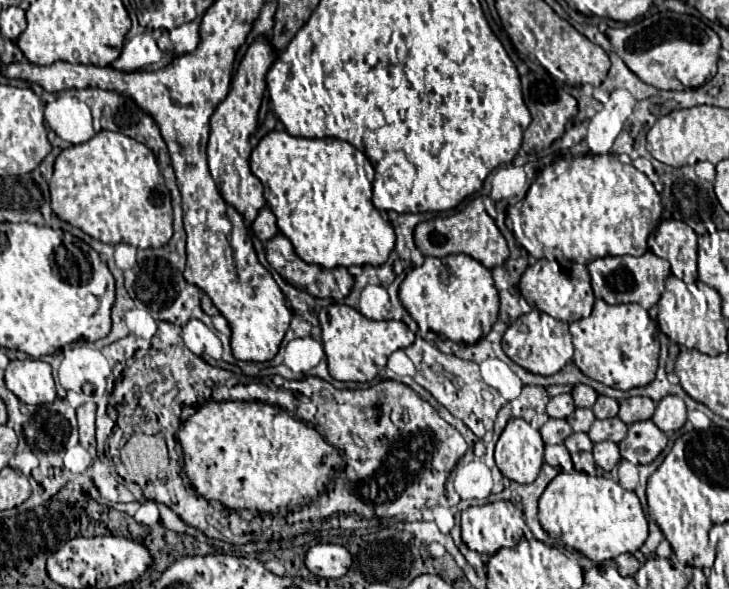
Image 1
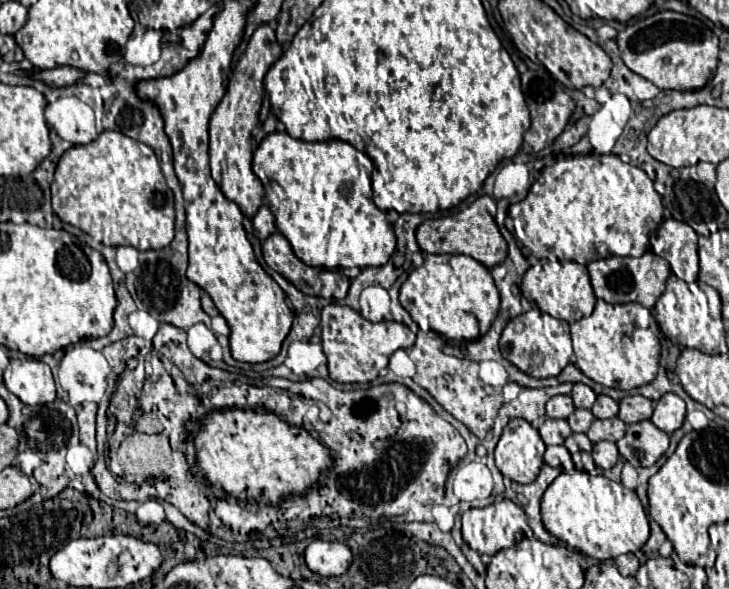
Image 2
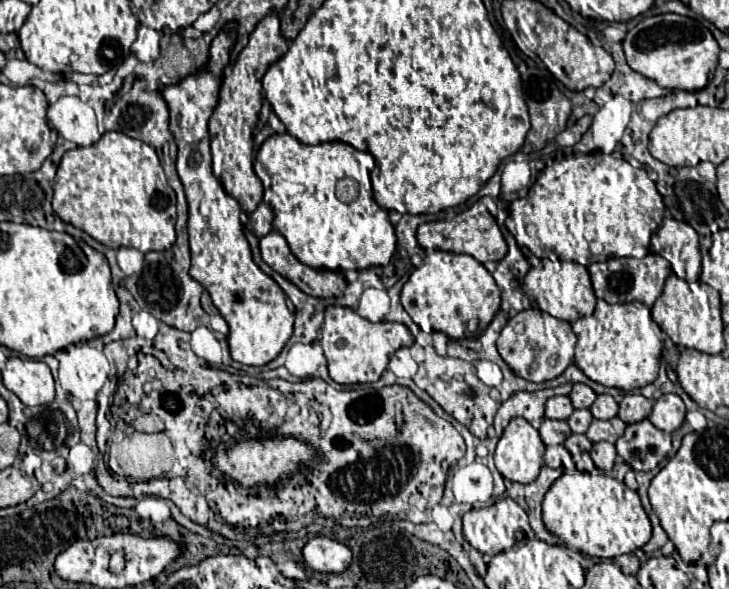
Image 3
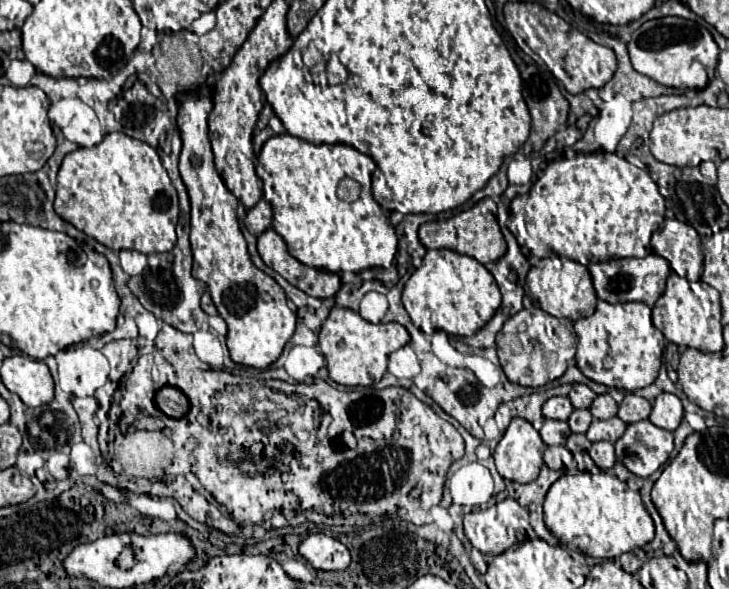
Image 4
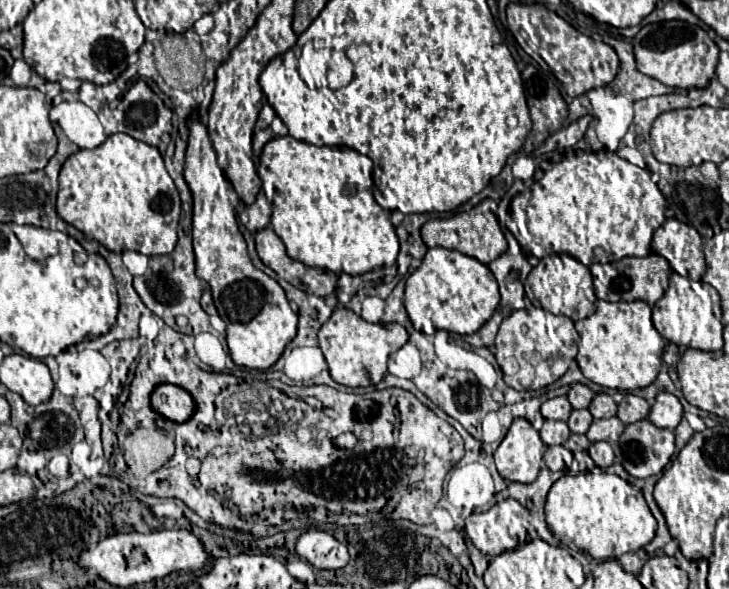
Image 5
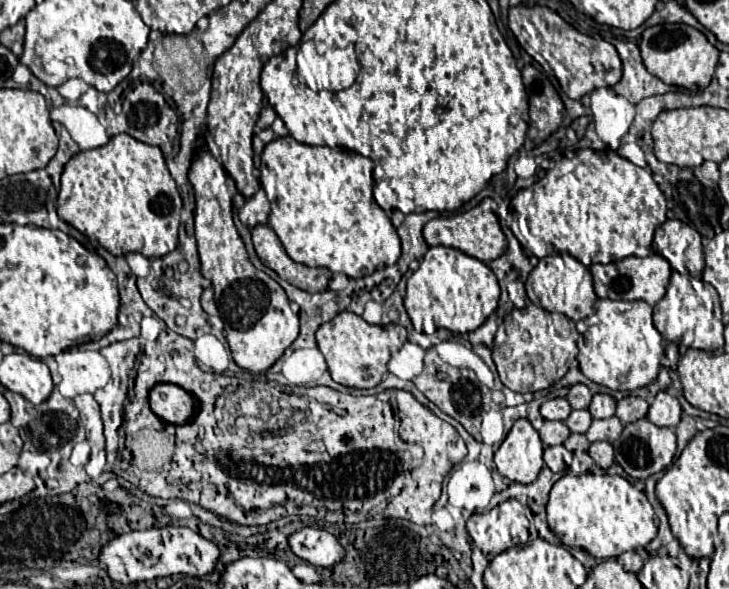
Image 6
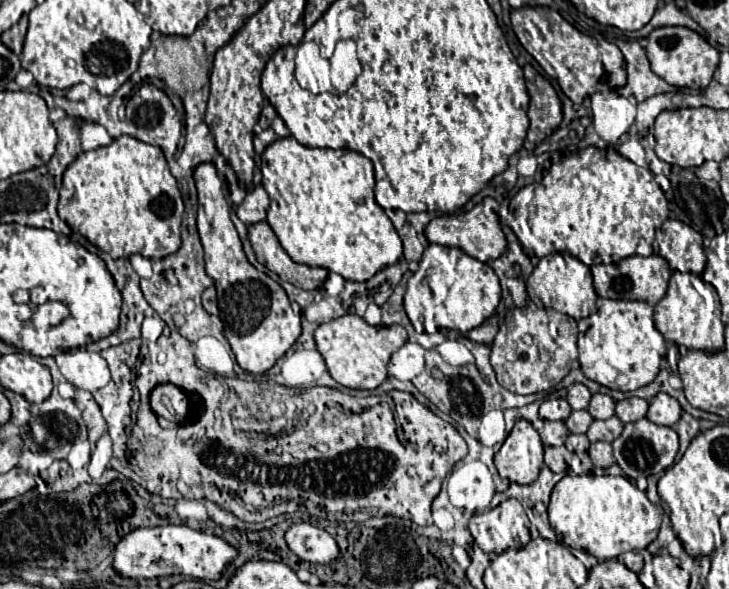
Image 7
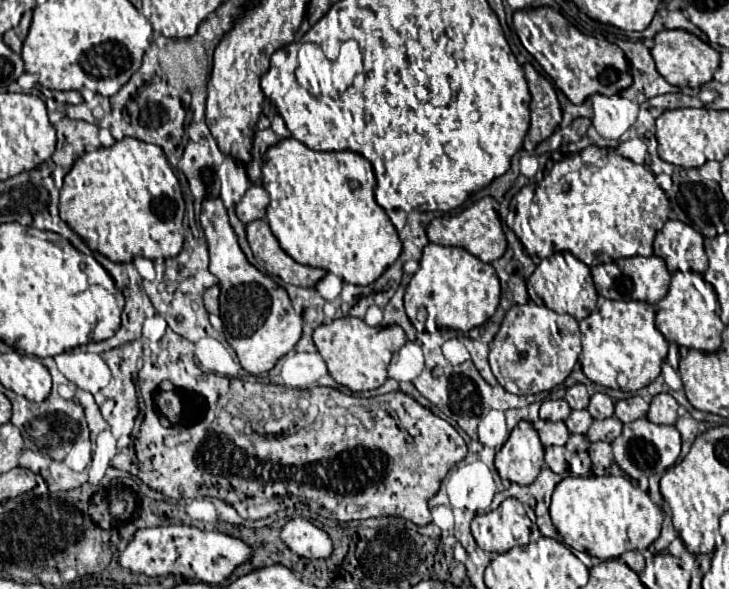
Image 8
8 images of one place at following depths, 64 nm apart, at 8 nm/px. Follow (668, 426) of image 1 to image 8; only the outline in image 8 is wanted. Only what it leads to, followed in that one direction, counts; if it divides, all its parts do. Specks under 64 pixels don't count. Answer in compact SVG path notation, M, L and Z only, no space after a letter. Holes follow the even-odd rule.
M656 394L650 402L648 420L654 424L674 424L678 418L678 402L670 394Z

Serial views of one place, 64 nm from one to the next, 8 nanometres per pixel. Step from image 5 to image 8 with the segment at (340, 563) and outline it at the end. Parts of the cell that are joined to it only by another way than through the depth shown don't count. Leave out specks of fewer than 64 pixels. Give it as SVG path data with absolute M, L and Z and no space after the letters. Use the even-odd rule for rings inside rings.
M304 518L288 520L282 526L280 538L292 552L304 558L326 558L332 554L332 542L328 534Z

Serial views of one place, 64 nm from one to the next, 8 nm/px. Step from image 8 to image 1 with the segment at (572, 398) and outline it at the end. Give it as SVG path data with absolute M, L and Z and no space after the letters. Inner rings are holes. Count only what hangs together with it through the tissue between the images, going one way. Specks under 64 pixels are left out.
M576 384L574 390L572 390L572 398L574 398L574 404L578 408L592 408L596 398L598 398L598 394L596 394L594 388L590 388L586 384Z

